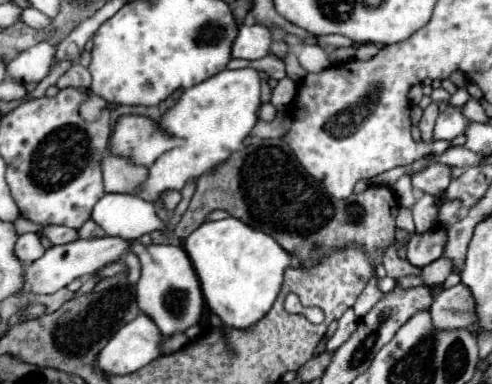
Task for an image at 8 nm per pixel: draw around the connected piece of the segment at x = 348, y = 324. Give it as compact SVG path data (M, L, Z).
M348 309L348 311L342 315L342 319L338 321L338 329L336 329L336 333L334 333L332 339L326 343L324 353L332 353L332 351L336 351L336 349L338 349L338 347L340 347L340 345L354 333L356 323L358 323L358 317L354 315L352 309Z

